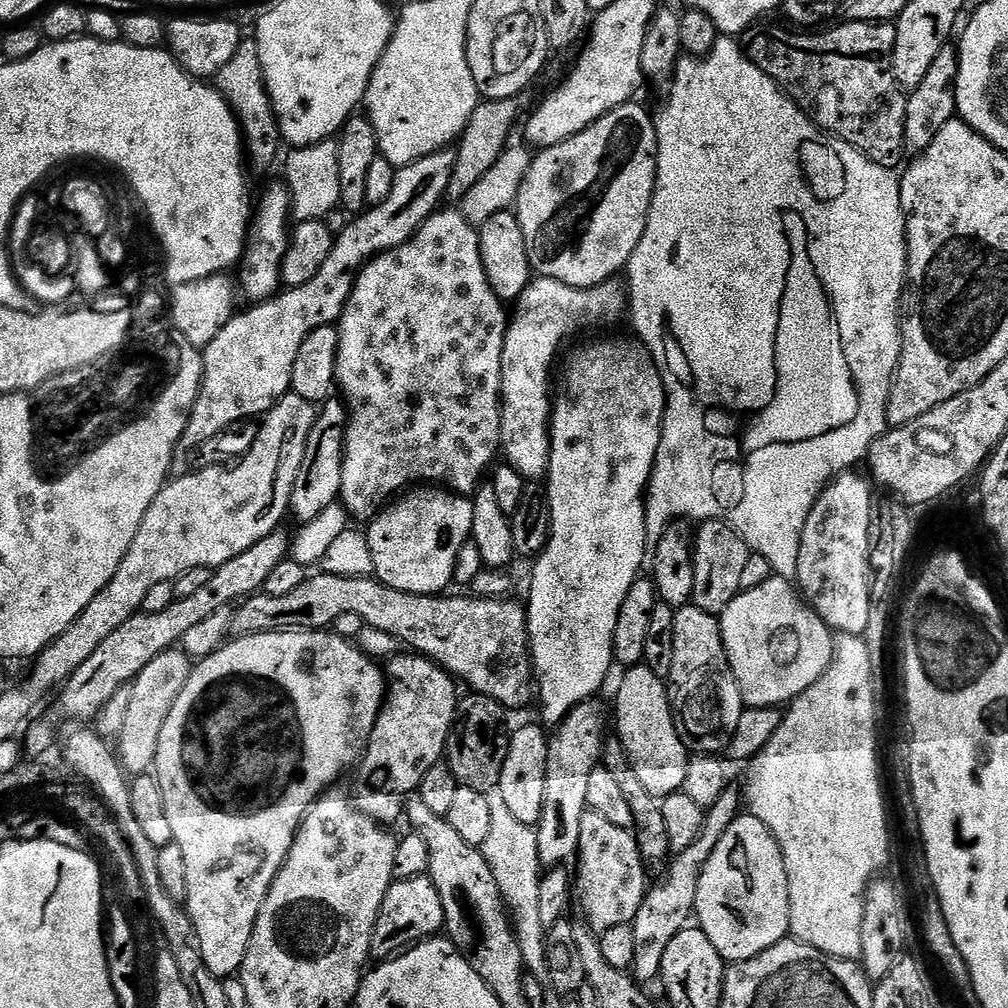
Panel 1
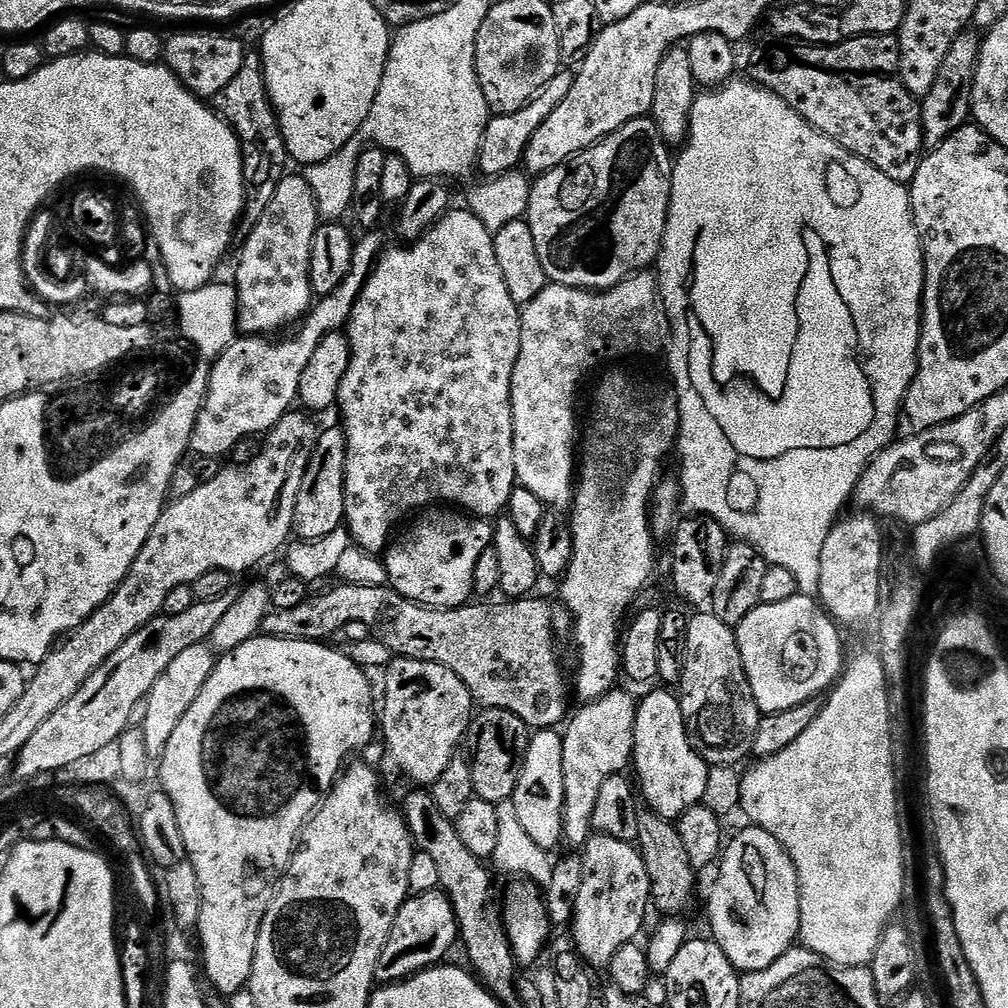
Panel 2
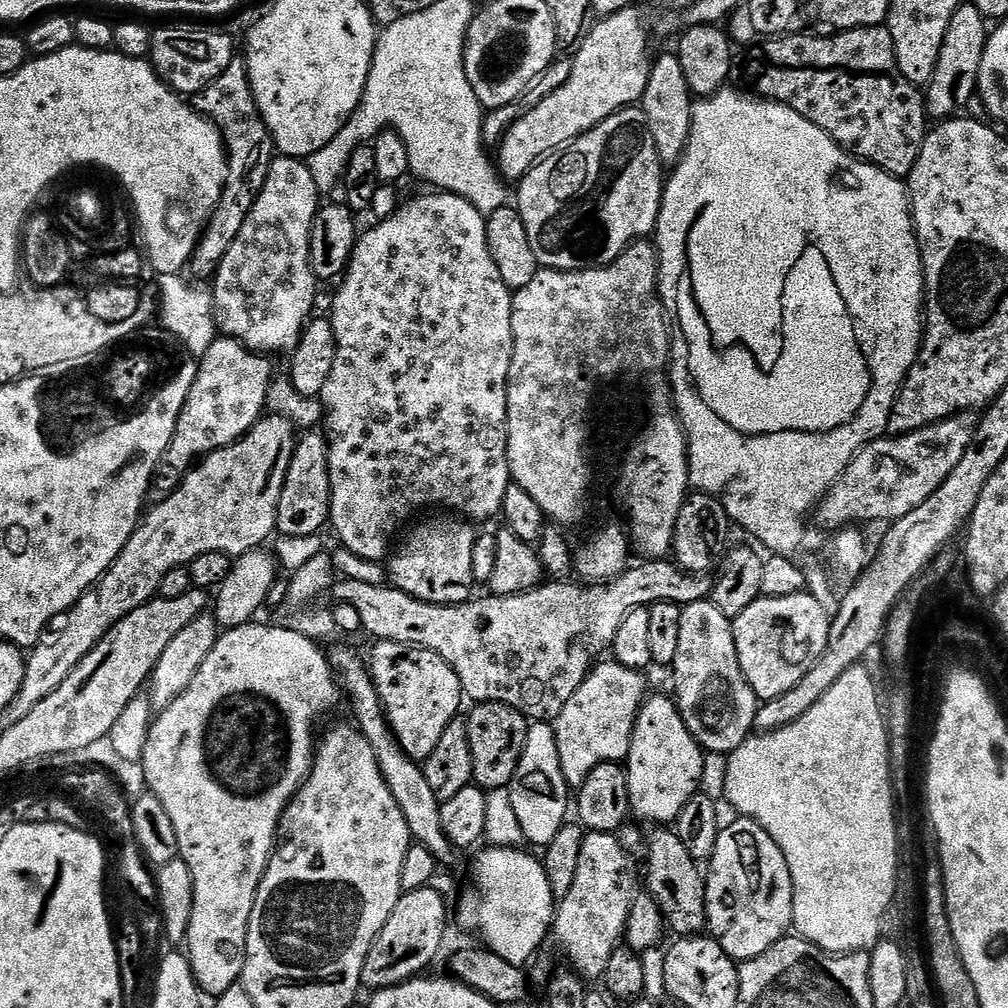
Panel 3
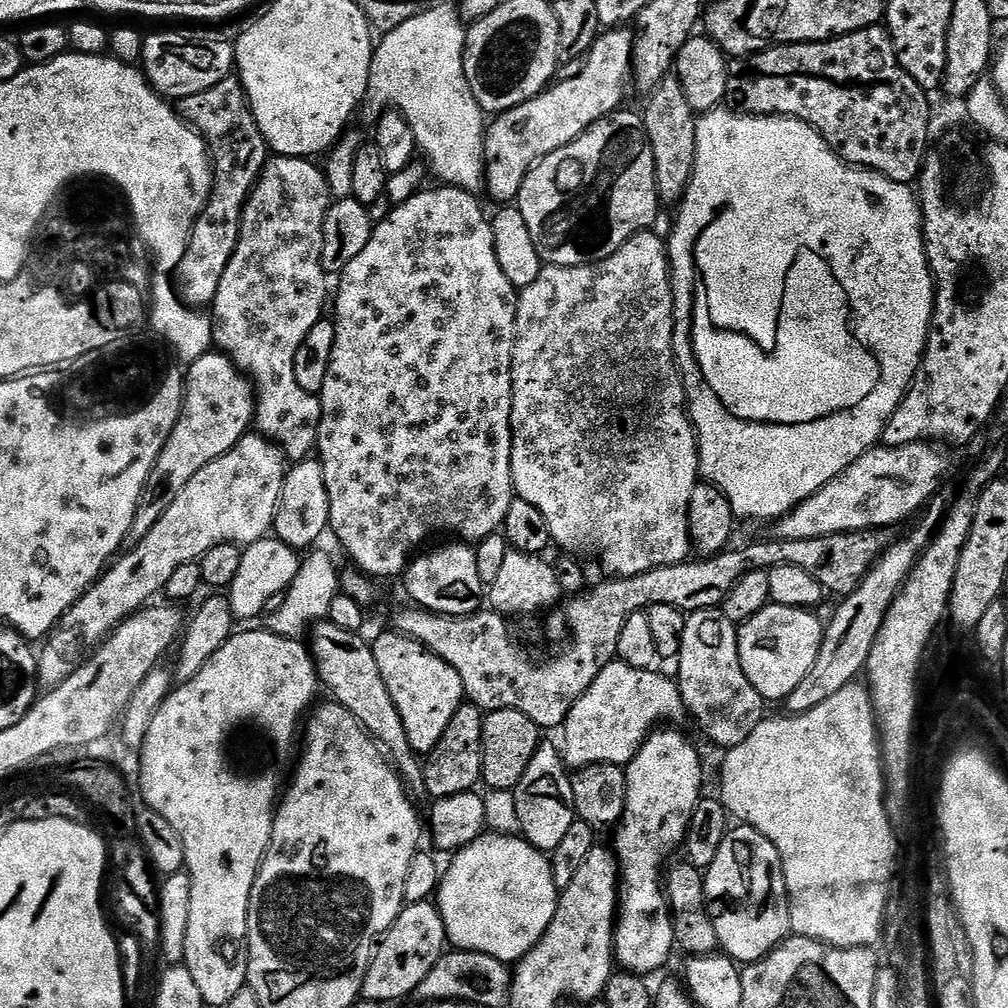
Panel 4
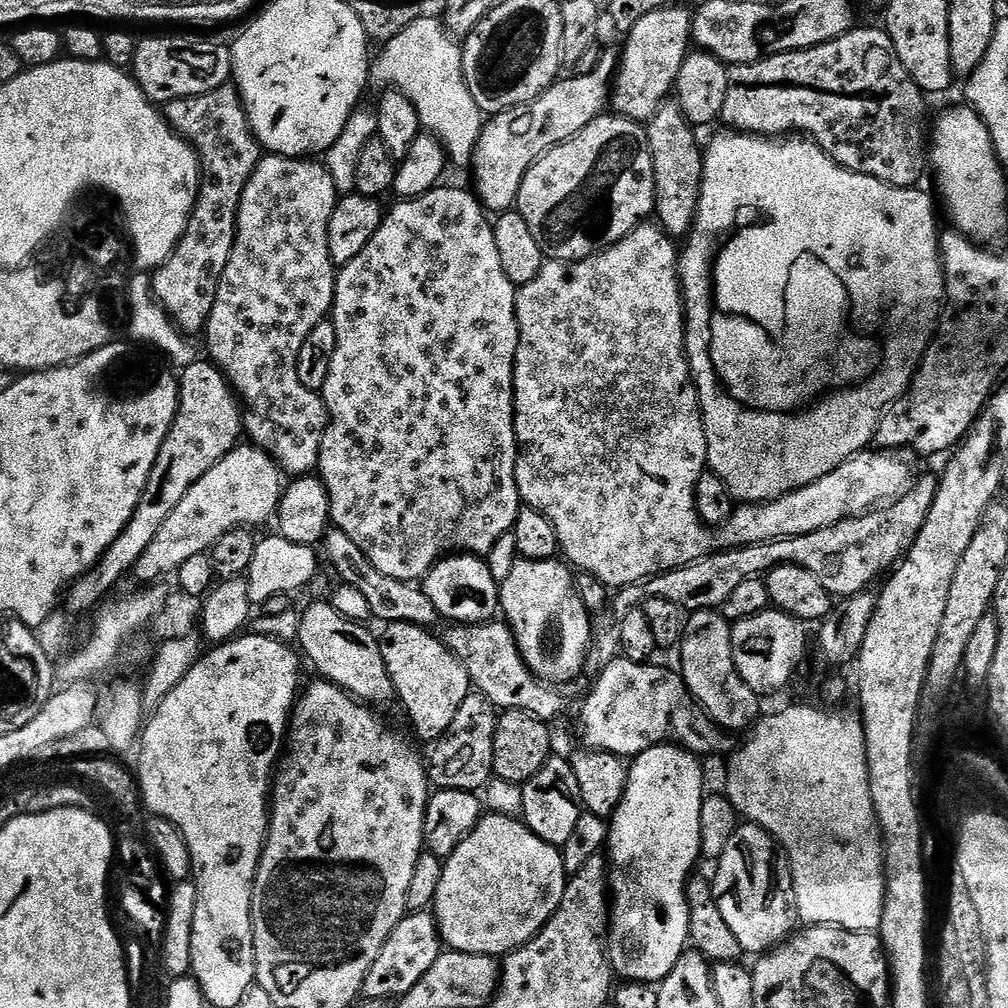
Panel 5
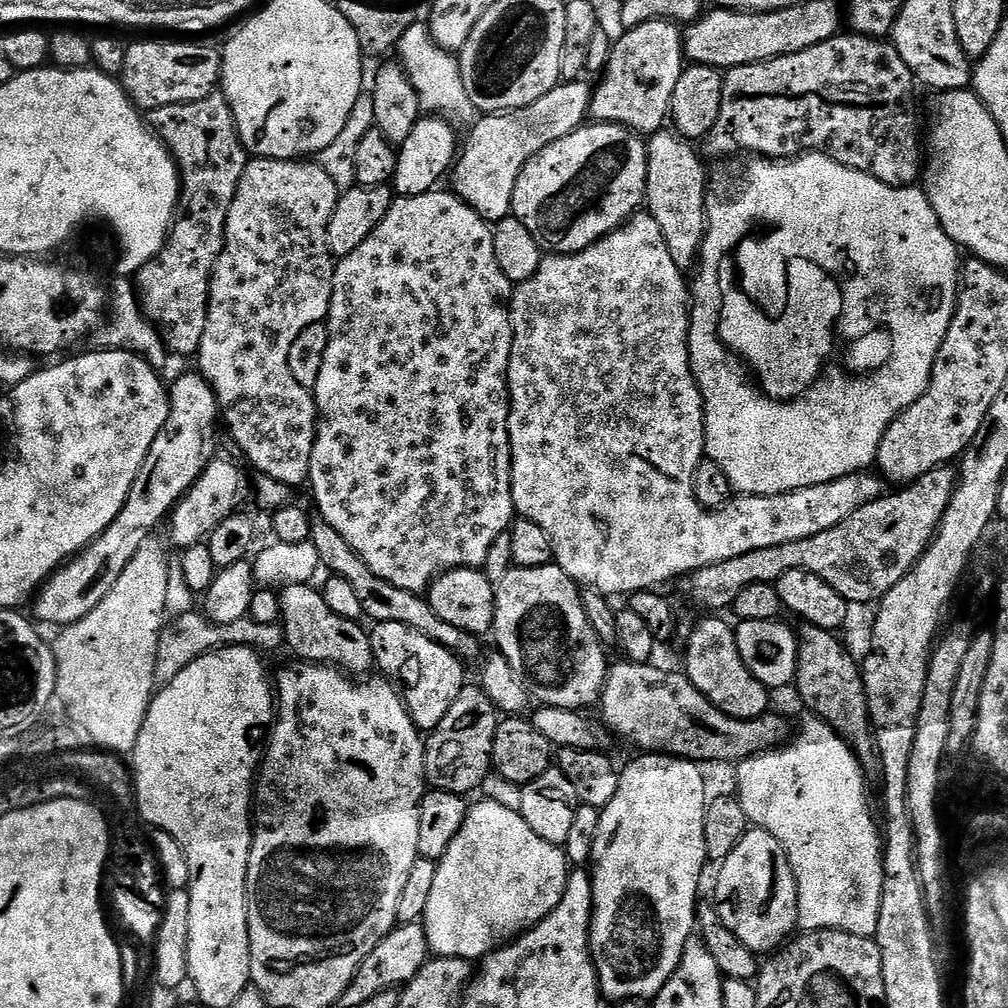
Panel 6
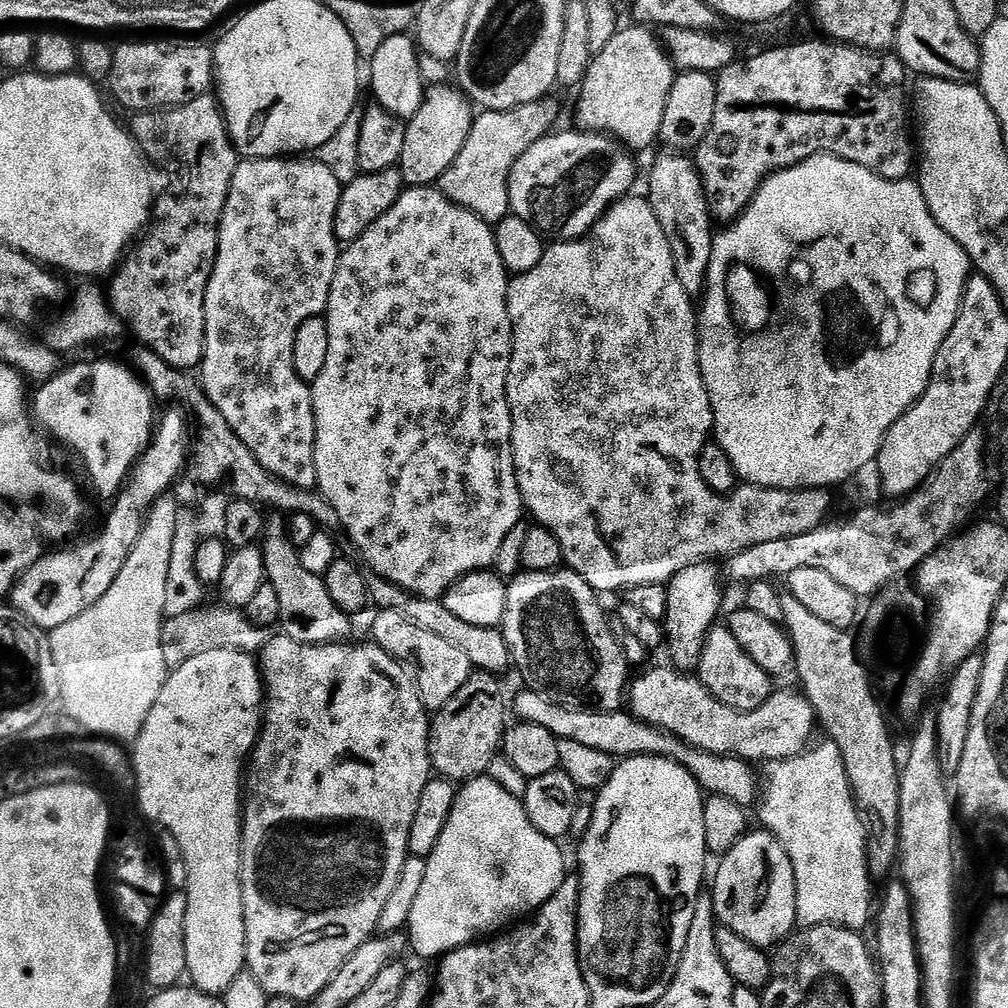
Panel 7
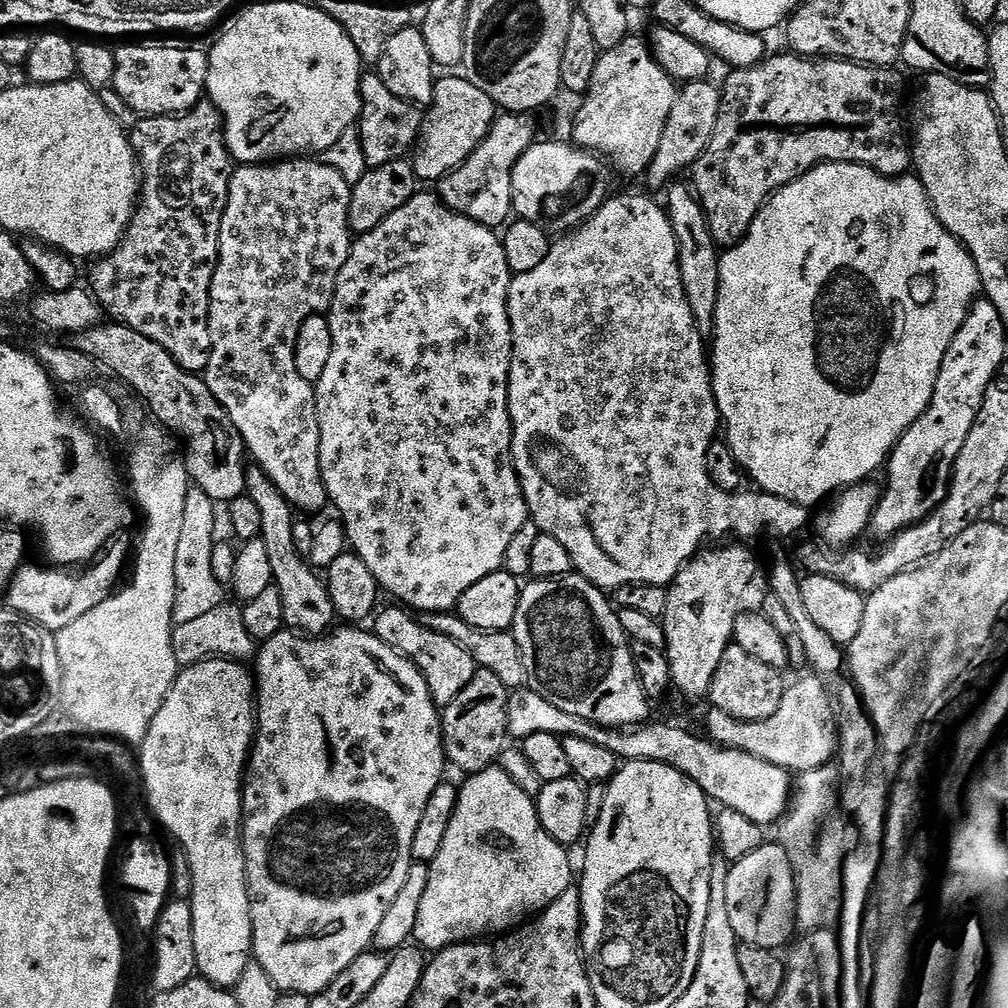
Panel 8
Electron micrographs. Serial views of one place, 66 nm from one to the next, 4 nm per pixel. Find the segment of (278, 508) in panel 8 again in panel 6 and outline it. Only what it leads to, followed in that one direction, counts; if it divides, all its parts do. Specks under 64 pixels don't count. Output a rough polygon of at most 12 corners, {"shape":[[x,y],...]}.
{"shape":[[283,585],[287,647],[349,674],[373,667],[363,623],[340,617],[323,591]]}

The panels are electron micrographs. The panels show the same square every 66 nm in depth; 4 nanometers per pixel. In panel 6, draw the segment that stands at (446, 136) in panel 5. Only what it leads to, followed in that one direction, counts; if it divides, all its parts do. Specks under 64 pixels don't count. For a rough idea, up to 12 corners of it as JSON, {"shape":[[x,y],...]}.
{"shape":[[427,23],[402,34],[398,63],[428,114],[469,107],[459,59]]}

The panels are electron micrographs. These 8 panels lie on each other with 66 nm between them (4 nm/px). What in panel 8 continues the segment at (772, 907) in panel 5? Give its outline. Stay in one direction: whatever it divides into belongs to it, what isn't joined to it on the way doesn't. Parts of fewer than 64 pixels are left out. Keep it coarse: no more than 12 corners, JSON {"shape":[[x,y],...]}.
{"shape":[[765,842],[724,880],[741,945],[783,949],[796,928],[786,850]]}

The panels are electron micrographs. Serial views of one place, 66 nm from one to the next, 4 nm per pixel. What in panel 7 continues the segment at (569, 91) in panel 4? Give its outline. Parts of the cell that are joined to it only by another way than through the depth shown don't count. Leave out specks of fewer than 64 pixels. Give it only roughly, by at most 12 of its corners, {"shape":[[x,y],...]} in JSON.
{"shape":[[552,98],[481,111],[438,181],[495,226],[510,215],[514,162],[549,135]]}

